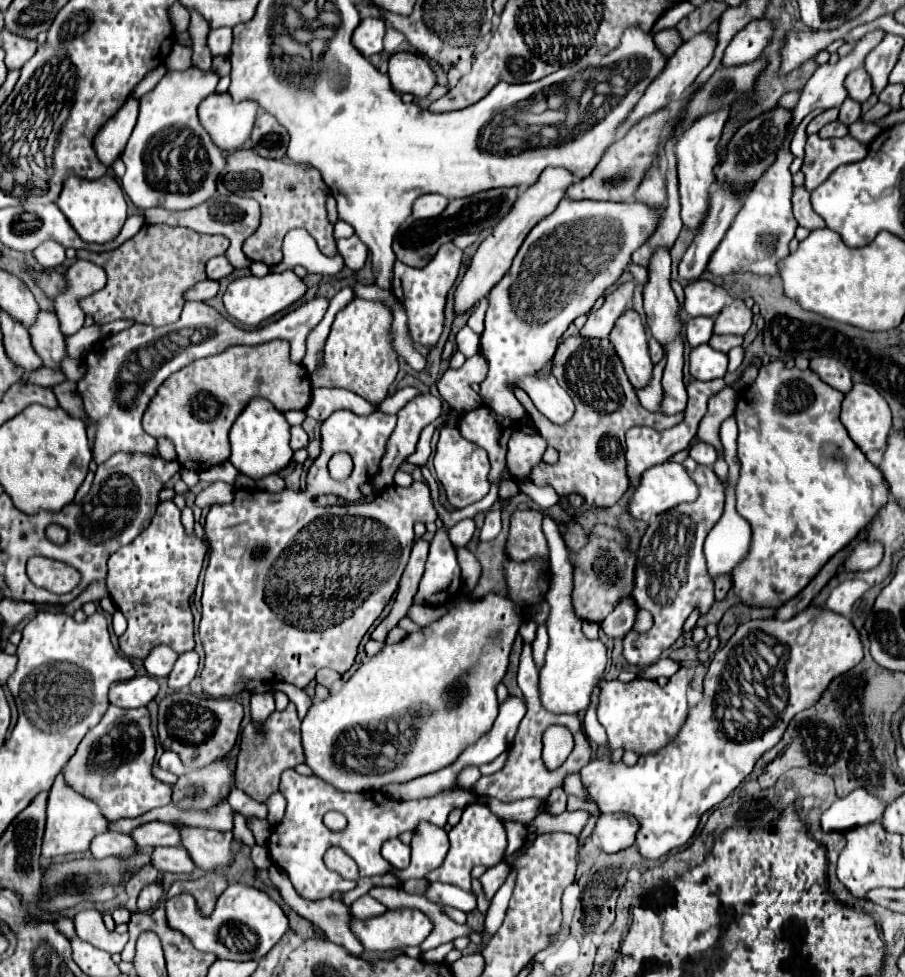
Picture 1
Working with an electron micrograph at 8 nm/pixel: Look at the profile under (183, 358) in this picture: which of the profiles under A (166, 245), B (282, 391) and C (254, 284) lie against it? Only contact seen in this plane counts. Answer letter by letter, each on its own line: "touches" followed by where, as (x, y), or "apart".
A: touches (163, 325)
B: touches (207, 356)
C: touches (239, 323)

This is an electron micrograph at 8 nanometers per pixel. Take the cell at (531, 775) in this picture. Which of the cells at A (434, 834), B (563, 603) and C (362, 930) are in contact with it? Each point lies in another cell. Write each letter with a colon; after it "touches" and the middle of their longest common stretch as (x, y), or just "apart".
A: apart
B: touches (542, 704)
C: apart

